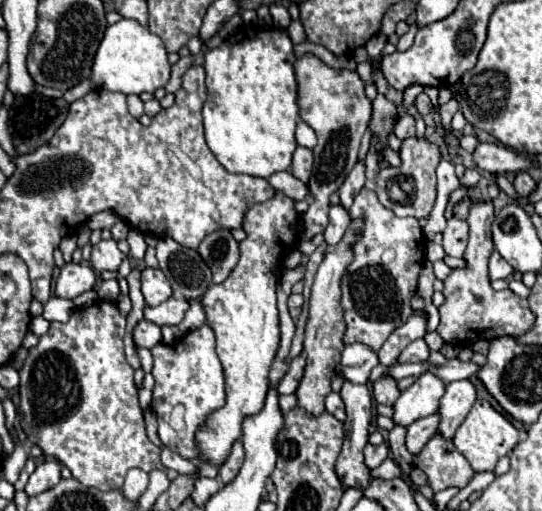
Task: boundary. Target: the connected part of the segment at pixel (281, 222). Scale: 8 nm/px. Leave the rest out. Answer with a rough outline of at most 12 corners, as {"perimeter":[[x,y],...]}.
{"perimeter":[[293,201],[253,205],[239,265],[203,297],[227,403],[195,433],[219,467],[263,409]]}

